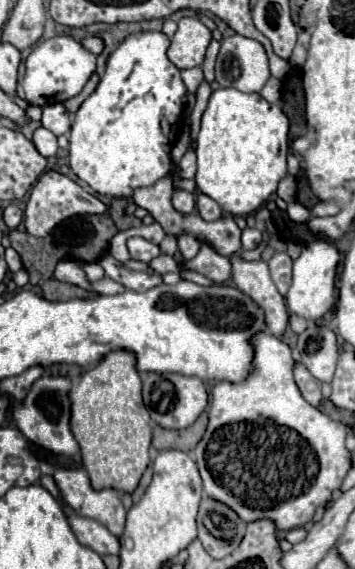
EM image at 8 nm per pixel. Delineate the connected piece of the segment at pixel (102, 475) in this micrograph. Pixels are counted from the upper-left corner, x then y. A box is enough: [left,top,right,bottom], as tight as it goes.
[70,351,152,493]

